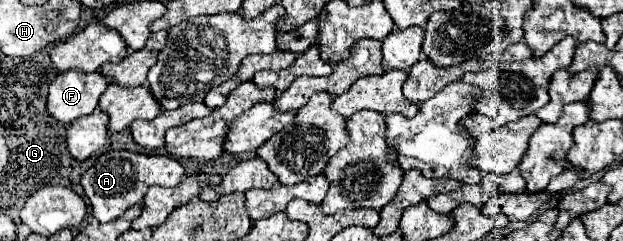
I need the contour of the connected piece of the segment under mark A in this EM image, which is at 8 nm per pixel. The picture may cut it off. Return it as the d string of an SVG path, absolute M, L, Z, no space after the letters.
M108 150L102 152L94 164L82 176L82 188L86 198L92 204L92 216L100 222L112 222L122 216L130 206L142 204L148 186L176 186L184 176L184 168L180 162L168 156L146 156L126 150Z

